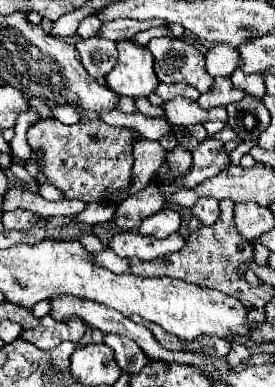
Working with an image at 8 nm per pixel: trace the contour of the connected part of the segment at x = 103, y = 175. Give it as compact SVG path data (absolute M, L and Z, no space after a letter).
M40 119L28 129L28 143L42 153L42 171L52 185L64 191L68 199L122 201L124 189L130 185L132 135L128 129L106 125L104 121L80 121L64 125L58 119Z

